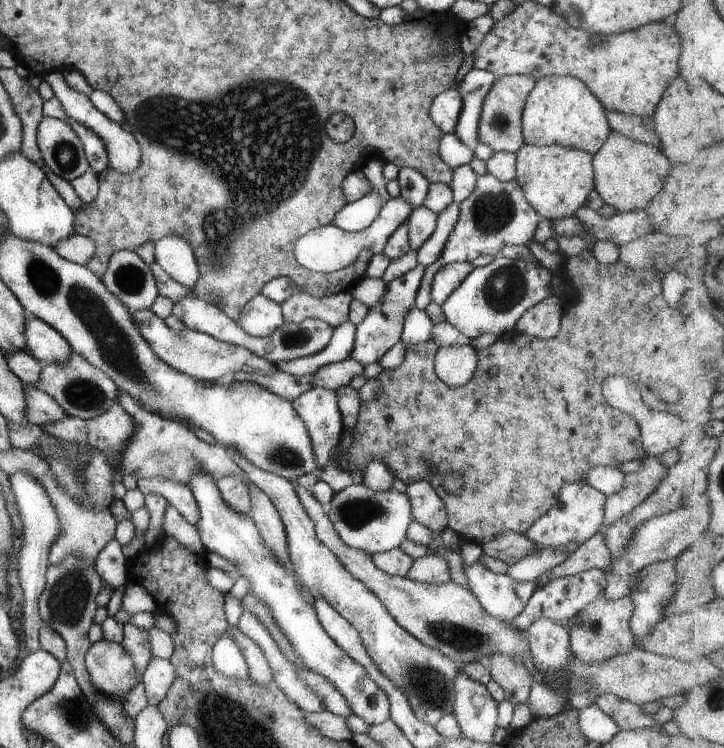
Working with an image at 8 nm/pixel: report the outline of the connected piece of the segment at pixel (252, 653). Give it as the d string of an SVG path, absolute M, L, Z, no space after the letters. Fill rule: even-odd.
M239 631L229 633L229 636L237 642L237 646L243 652L249 678L253 682L257 682L257 684L267 684L271 680L271 670L269 670L269 664L265 660L265 654L261 652L261 648L253 640L249 640L247 636L243 636Z

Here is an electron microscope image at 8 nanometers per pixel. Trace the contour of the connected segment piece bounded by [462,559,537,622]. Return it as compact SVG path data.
M479 559L462 568L468 589L477 598L479 606L489 616L507 622L512 621L523 610L537 584L535 579L517 582L504 574L493 574L487 568L481 568Z

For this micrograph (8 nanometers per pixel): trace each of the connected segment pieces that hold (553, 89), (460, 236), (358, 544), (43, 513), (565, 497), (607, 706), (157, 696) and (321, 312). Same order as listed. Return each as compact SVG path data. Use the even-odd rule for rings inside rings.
M569 75L544 76L535 81L520 113L523 143L538 147L561 145L594 155L610 133L606 113L581 80Z
M485 173L476 178L474 189L465 200L459 203L459 216L453 230L445 241L442 254L427 267L424 267L419 288L415 294L414 306L425 310L431 302L430 286L433 275L447 263L469 262L479 255L497 256L505 245L525 246L539 224L540 216L525 200L517 182L501 182L494 176Z
M361 483L349 485L345 490L337 492L326 506L327 518L335 528L337 536L341 537L341 542L349 548L367 552L369 556L387 552L401 544L411 522L410 508L411 502L405 496L403 487L397 485L391 490L379 492Z
M13 472L8 477L22 524L21 548L17 552L17 578L19 578L21 590L23 590L21 596L21 628L24 634L22 646L30 651L36 651L41 649L38 630L41 628L43 620L39 616L37 601L45 584L45 570L47 570L48 566L47 550L51 548L51 544L61 534L61 524L59 524L57 512L55 512L55 508L53 508L53 504L49 500L49 496L47 496L47 485L45 482L39 484L39 480L35 480L35 476L31 476L29 472Z
M583 481L565 482L557 492L557 502L549 508L547 514L537 518L524 533L531 544L538 546L561 546L569 541L582 543L593 536L603 521L605 495Z
M601 693L595 696L595 703L615 724L619 730L635 730L636 728L665 727L654 722L652 715L644 713L641 705L619 698L611 693Z
M150 657L140 680L145 688L145 698L149 706L153 708L159 706L174 679L175 671L168 658L165 660L165 658Z
M297 288L291 298L278 304L285 322L298 323L306 318L321 319L335 328L348 319L348 306L351 302L349 291L337 292L323 298L313 298L303 289Z

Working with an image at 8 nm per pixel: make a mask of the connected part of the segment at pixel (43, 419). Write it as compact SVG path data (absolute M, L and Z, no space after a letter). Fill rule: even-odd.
M24 386L25 392L25 416L27 421L35 426L53 424L61 418L65 418L66 412L48 394L38 388Z

